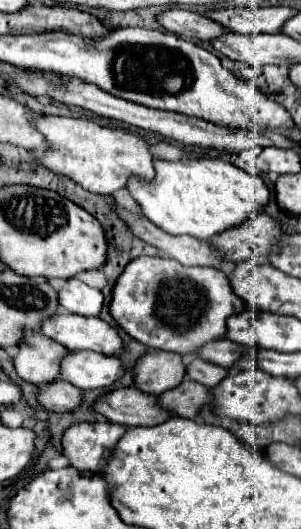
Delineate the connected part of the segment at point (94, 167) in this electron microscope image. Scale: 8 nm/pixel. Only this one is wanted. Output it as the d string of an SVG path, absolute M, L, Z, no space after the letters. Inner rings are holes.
M37 116L35 128L45 136L49 148L45 152L35 152L35 158L41 166L53 170L55 174L61 174L73 182L77 182L81 188L93 192L93 194L113 194L119 188L127 186L129 176L137 174L143 180L151 180L155 176L153 172L153 160L149 146L143 138L133 136L129 132L123 132L119 128L103 128L91 120L83 118L67 118L67 116Z

